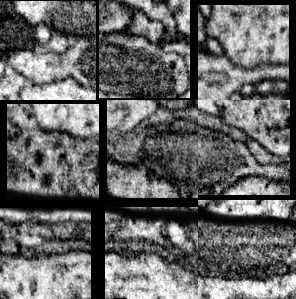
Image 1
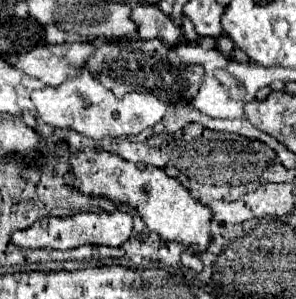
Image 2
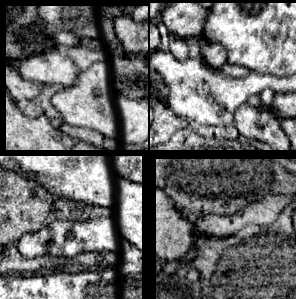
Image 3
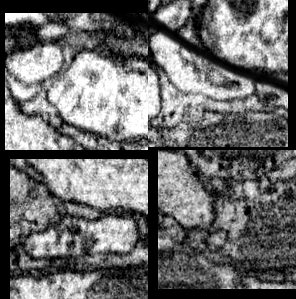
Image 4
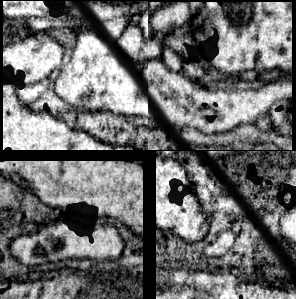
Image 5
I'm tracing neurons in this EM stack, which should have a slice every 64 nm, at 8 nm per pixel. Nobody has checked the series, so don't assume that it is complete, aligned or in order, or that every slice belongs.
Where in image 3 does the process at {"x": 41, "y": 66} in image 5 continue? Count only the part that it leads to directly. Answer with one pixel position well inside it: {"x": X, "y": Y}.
{"x": 56, "y": 67}

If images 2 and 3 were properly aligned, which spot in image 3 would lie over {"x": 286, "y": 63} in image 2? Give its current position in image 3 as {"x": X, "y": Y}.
{"x": 273, "y": 69}

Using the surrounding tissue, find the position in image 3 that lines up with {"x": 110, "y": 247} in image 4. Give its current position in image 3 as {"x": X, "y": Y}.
{"x": 105, "y": 249}

